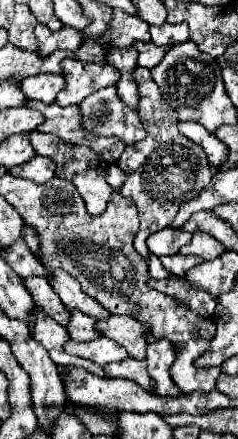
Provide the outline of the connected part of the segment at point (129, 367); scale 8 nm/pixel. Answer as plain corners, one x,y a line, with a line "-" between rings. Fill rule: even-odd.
128,358
128,360
116,362
116,364
106,364
104,370
108,372
108,376
134,380
134,382
140,384
144,390
152,390
152,388
154,388
154,380
148,376
148,370
146,370
146,360

